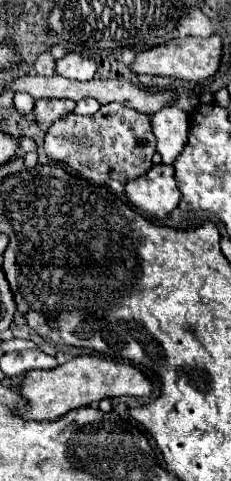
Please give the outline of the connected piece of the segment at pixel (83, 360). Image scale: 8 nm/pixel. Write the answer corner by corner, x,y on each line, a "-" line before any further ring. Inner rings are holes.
83,355
76,356
68,363
58,365
54,369
30,371
18,385
18,391
28,401
28,405
24,409
16,411
16,415
42,421
42,419
58,419
72,409
88,407
94,401
102,401
106,397
150,395
152,385
132,364
106,359
99,355

